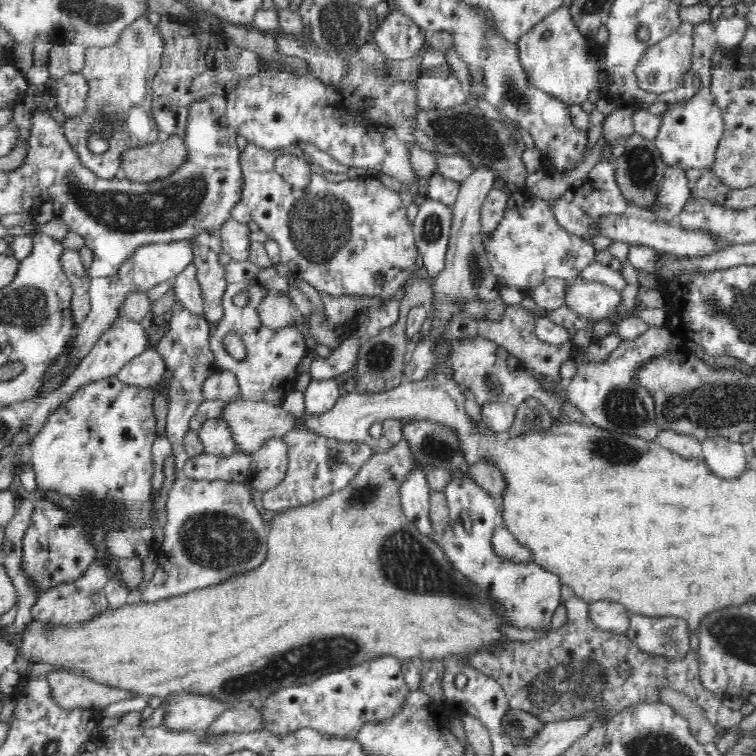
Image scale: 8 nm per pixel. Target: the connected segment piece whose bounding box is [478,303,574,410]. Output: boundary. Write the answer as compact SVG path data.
M528 303L524 305L508 305L506 310L496 320L488 318L488 316L480 316L478 318L478 335L484 336L500 346L504 346L521 360L527 371L540 374L540 382L546 386L546 390L557 400L557 405L562 406L561 410L564 410L568 400L566 400L565 396L567 385L564 381L562 370L565 363L571 360L574 349L570 342L563 344L548 344L548 342L544 342L538 336L538 332L536 332L536 320L538 319L539 314L536 314L534 307Z

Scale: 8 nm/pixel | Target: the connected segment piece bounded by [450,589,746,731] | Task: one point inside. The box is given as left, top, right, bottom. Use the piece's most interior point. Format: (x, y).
(578, 666)

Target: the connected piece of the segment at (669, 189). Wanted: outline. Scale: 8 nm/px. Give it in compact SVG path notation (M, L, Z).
M667 165L663 173L661 200L665 203L665 210L656 213L658 220L678 215L691 198L692 182L688 173L676 165Z

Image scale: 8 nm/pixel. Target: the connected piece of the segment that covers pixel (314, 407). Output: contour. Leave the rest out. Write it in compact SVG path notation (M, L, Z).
M336 378L310 379L303 396L306 411L321 413L331 408L340 388Z

